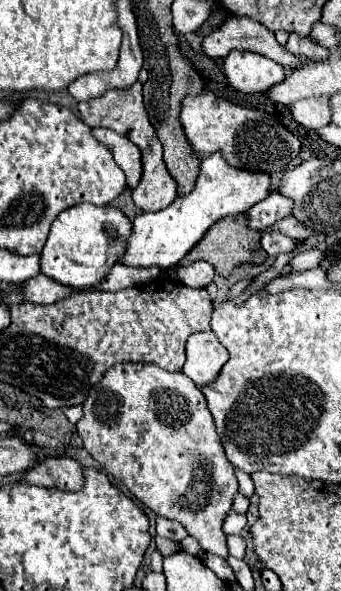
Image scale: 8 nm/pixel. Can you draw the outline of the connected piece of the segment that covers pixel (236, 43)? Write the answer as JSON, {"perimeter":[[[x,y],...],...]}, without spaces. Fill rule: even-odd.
{"perimeter":[[[249,16],[229,18],[219,30],[209,34],[203,42],[203,50],[209,58],[225,58],[227,52],[231,52],[233,48],[267,56],[277,64],[283,64],[287,70],[305,66],[307,62],[303,56],[291,54],[285,46],[281,46],[275,40],[275,34],[269,28],[263,28],[261,22]]]}

